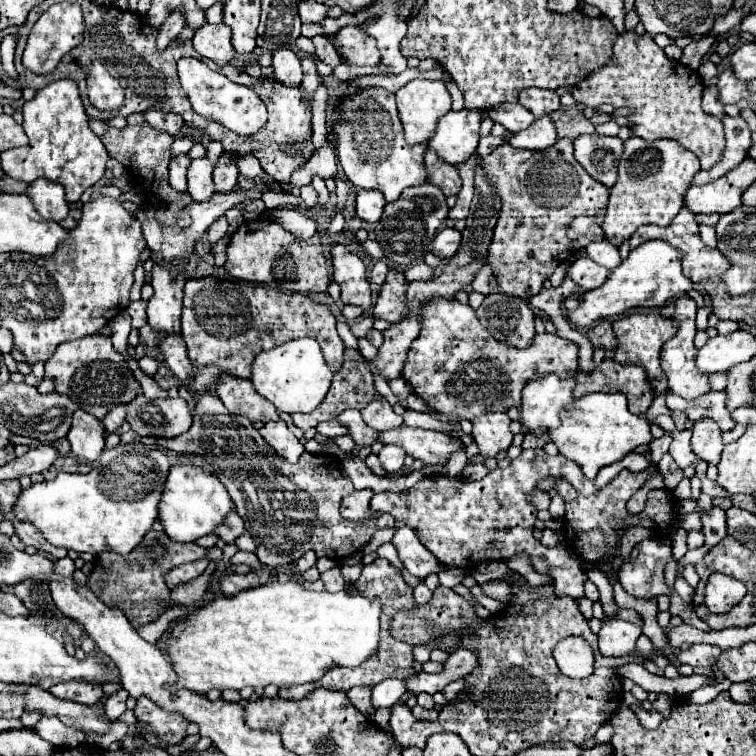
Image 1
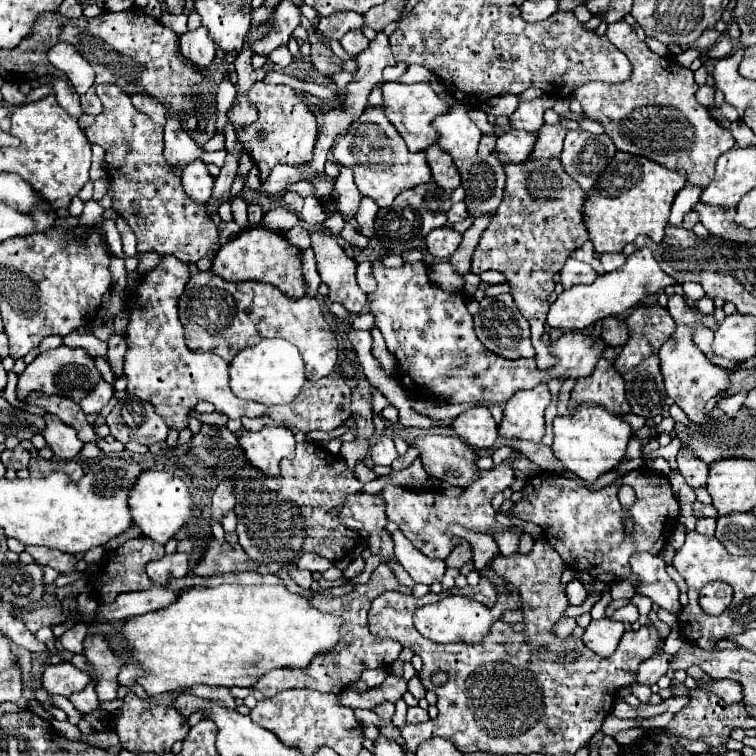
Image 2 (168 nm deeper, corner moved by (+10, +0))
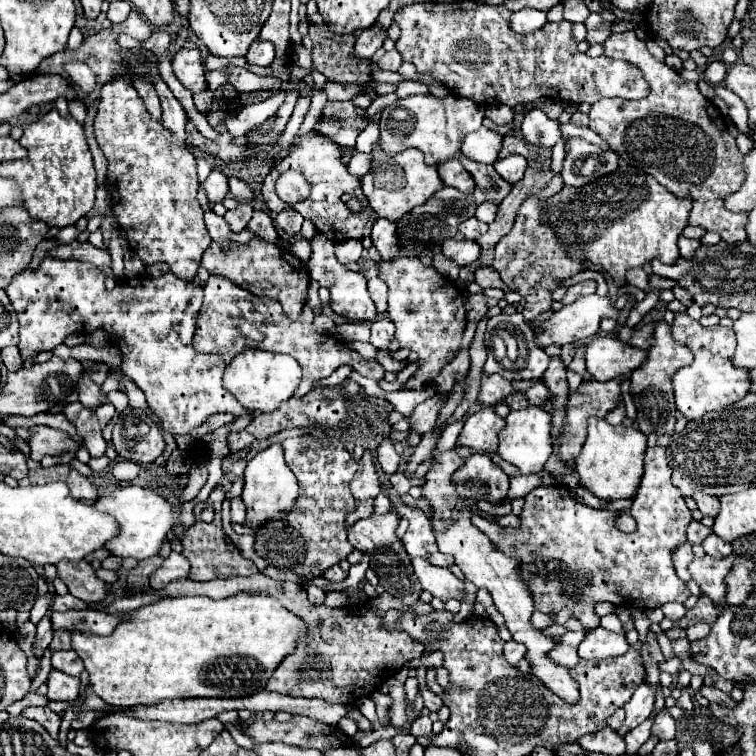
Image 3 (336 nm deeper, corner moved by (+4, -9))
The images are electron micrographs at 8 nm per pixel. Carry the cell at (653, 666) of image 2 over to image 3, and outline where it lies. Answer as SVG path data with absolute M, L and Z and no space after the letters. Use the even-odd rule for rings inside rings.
M640 683L632 695L632 699L624 705L626 711L626 721L624 725L616 731L620 737L624 737L630 729L640 725L646 717L650 717L654 709L654 697L656 697L656 685L652 683Z

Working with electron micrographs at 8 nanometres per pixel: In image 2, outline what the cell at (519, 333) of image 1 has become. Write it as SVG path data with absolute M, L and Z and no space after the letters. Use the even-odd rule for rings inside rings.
M500 294L500 296L486 296L480 302L480 310L474 316L474 328L478 340L484 344L484 348L492 354L498 354L508 360L518 360L518 358L534 358L536 352L530 344L530 326L528 320L520 314L520 310L514 304L514 298L510 294Z

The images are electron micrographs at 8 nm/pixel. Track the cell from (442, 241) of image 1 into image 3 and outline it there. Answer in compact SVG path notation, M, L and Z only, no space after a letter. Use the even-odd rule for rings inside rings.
M446 239L442 243L442 253L452 259L454 263L458 263L460 267L468 265L468 263L474 263L480 255L480 249L474 241L470 239Z

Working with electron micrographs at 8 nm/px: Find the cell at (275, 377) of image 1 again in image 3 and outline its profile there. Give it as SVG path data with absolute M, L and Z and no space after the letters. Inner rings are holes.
M248 349L234 357L234 361L226 367L224 387L246 407L258 413L272 413L280 403L294 397L294 391L300 385L302 369L298 361L286 353L270 353L260 349Z

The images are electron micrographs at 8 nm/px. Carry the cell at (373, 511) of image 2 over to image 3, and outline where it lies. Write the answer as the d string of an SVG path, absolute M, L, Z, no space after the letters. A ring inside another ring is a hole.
M392 511L384 513L384 515L370 515L366 519L360 519L348 529L348 541L354 545L354 549L360 549L370 555L370 569L376 573L380 585L390 595L400 597L404 601L404 605L412 605L414 601L418 601L422 587L418 585L418 579L412 573L410 557L406 553L406 549L400 545L400 539L394 533L398 527L398 521L400 521L398 515Z

